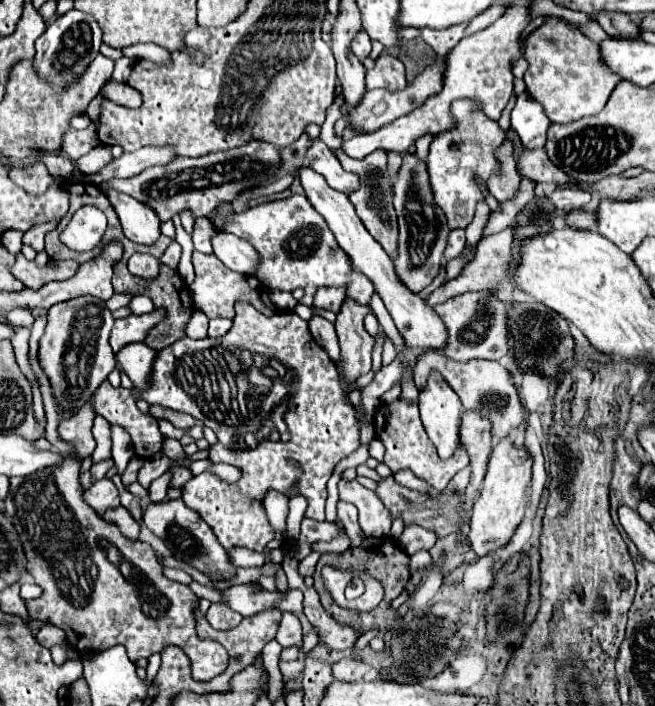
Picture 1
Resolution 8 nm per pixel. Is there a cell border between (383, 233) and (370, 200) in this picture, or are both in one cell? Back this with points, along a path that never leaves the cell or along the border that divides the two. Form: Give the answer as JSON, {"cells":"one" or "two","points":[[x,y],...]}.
{"cells":"one","points":[[379,225]]}

